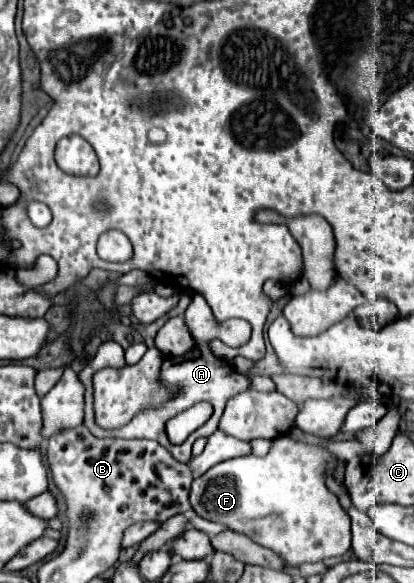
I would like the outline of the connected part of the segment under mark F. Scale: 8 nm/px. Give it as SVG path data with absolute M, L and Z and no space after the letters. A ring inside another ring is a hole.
M279 436L263 458L249 454L225 460L211 468L211 472L195 478L189 502L201 518L249 536L259 546L271 548L291 566L319 562L343 556L351 548L349 514L325 486L329 474L341 480L343 472L345 464L329 450Z

